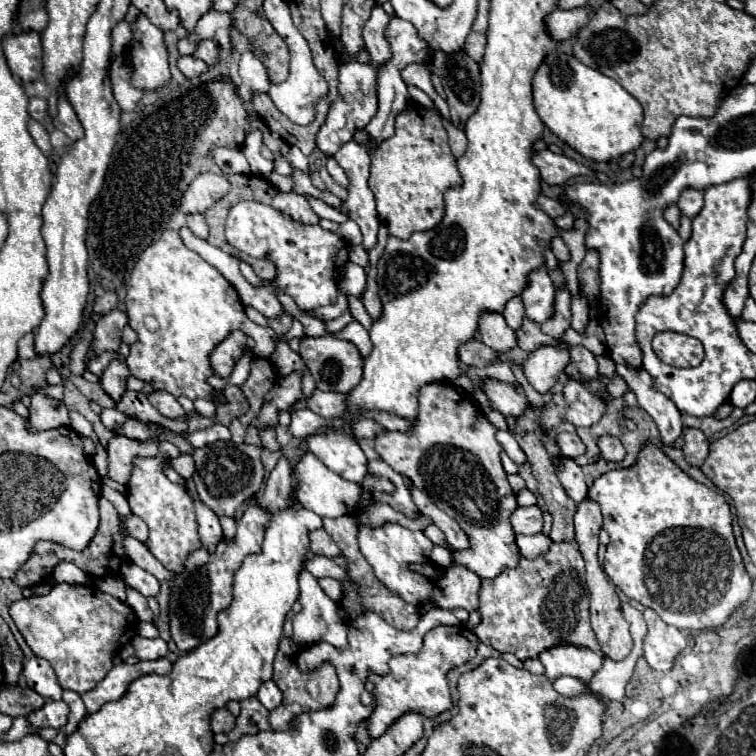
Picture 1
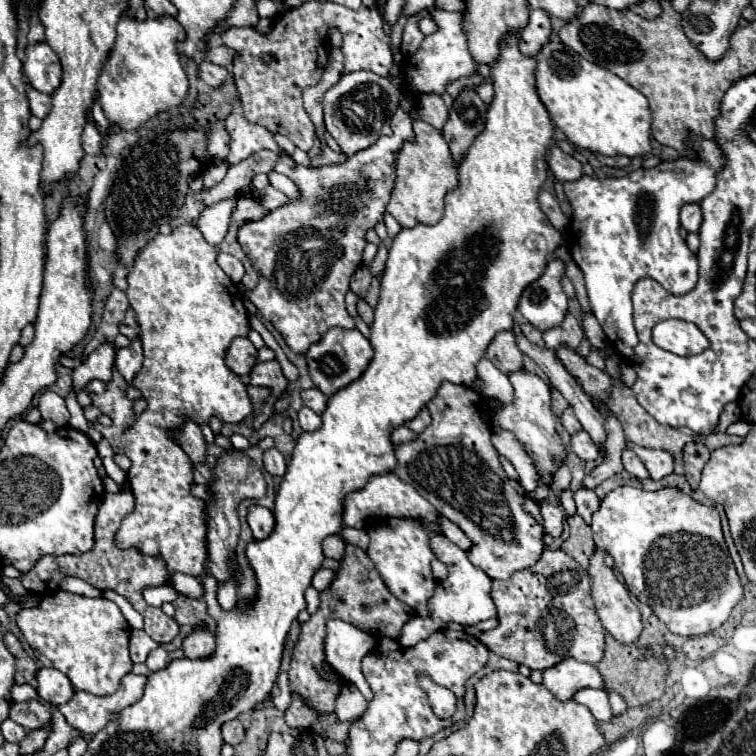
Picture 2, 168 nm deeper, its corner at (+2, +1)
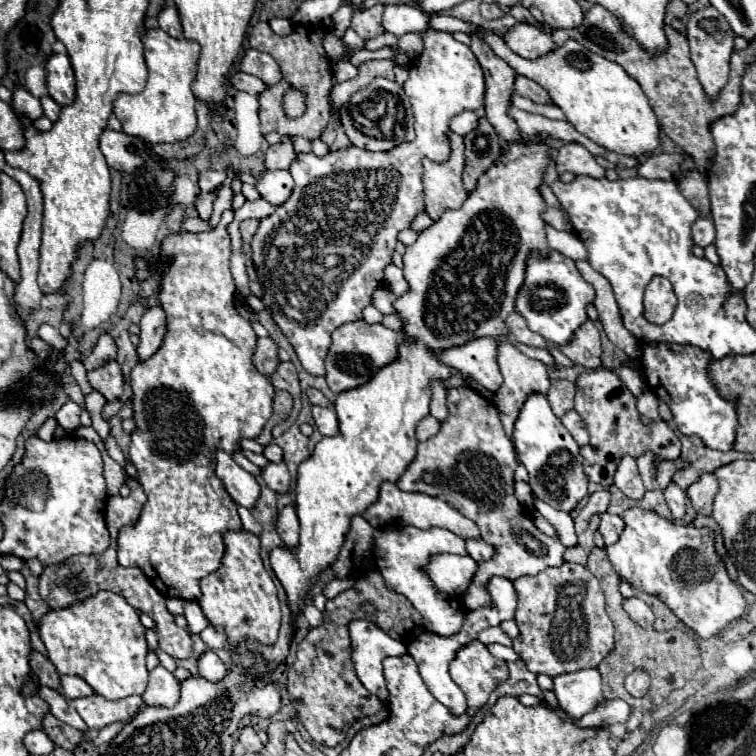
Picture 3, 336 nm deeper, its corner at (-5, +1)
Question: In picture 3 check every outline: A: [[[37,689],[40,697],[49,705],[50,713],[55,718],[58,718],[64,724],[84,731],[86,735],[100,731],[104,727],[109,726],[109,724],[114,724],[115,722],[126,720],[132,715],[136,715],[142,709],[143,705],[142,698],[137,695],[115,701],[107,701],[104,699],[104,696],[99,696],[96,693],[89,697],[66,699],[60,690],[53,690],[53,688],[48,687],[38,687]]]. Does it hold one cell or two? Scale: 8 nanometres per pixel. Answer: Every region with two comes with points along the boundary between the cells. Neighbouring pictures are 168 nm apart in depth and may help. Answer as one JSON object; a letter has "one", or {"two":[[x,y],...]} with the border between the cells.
{"A":{"two":[[67,699],[67,703],[77,712],[90,732]]}}

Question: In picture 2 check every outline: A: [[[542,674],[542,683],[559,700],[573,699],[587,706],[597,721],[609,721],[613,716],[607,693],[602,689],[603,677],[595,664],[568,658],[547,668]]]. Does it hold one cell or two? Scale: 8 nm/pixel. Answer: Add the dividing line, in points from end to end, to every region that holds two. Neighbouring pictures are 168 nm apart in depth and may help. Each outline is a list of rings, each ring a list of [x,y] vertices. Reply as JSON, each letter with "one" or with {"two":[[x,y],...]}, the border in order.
{"A":{"two":[[601,689],[583,687],[572,696],[573,698]]}}

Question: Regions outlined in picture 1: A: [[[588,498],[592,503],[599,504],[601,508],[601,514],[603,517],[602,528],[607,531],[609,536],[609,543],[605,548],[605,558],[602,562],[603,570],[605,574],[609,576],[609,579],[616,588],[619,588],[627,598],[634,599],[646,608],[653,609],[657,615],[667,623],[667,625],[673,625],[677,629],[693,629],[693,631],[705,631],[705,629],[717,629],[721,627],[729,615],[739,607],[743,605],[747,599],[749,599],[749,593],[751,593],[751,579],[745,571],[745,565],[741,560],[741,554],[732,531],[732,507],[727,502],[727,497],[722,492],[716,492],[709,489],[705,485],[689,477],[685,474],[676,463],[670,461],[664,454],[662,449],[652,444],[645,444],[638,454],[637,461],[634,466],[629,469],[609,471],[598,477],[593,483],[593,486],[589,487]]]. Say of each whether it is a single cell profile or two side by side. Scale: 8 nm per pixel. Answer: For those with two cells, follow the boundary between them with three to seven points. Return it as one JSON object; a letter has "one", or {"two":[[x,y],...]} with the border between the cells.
{"A":"one"}

